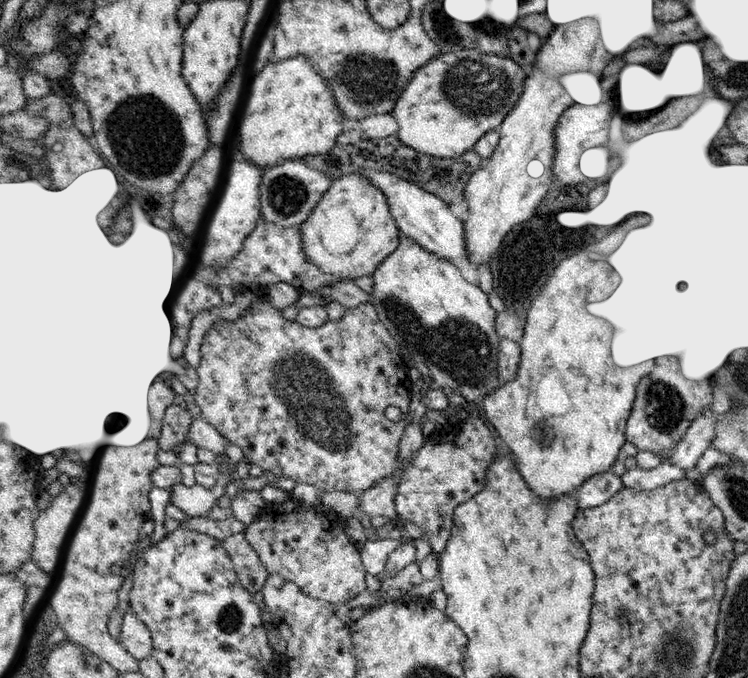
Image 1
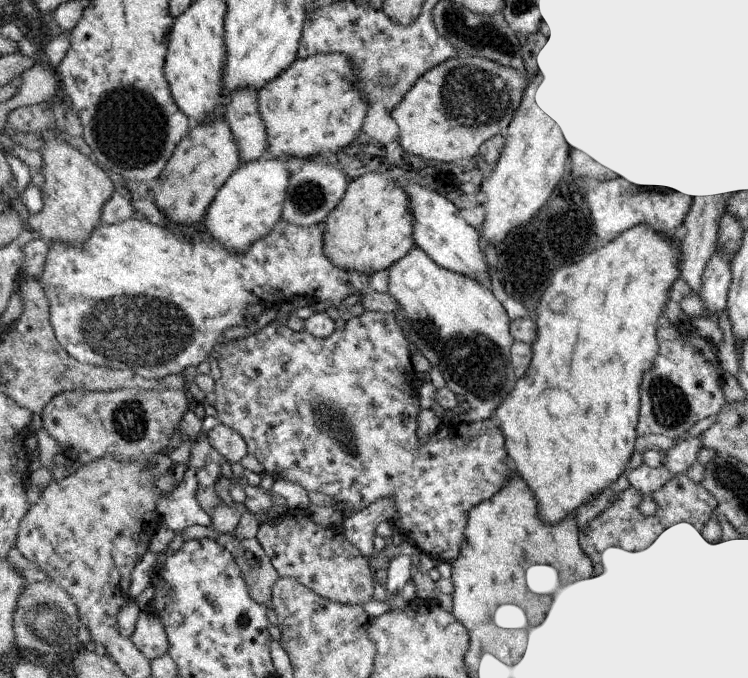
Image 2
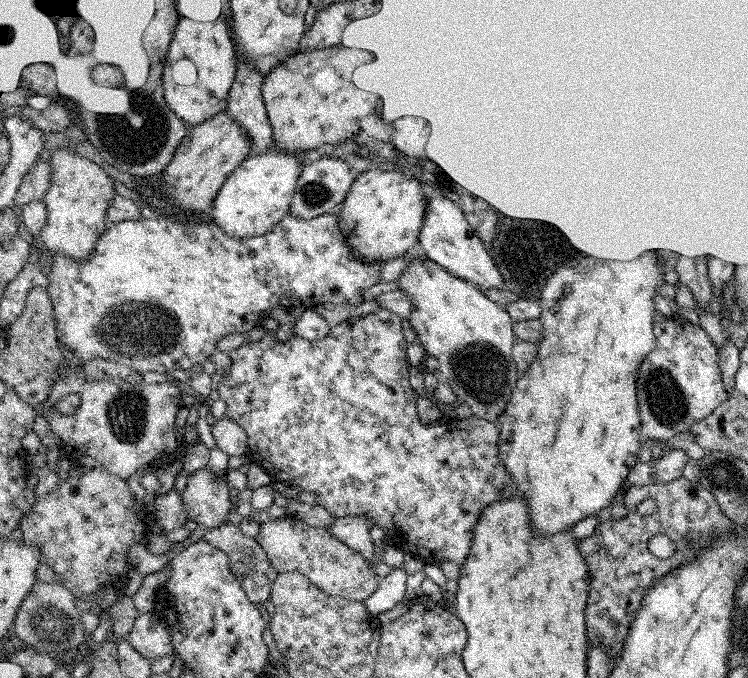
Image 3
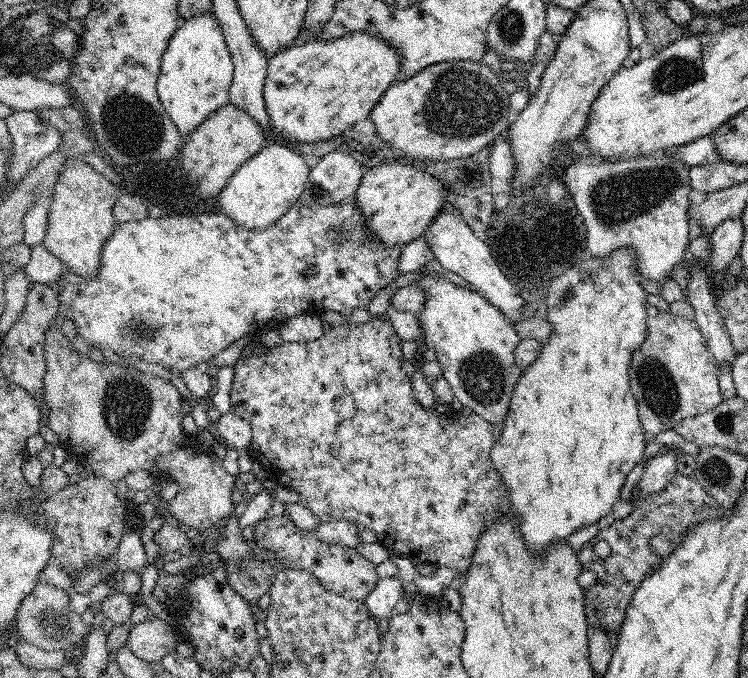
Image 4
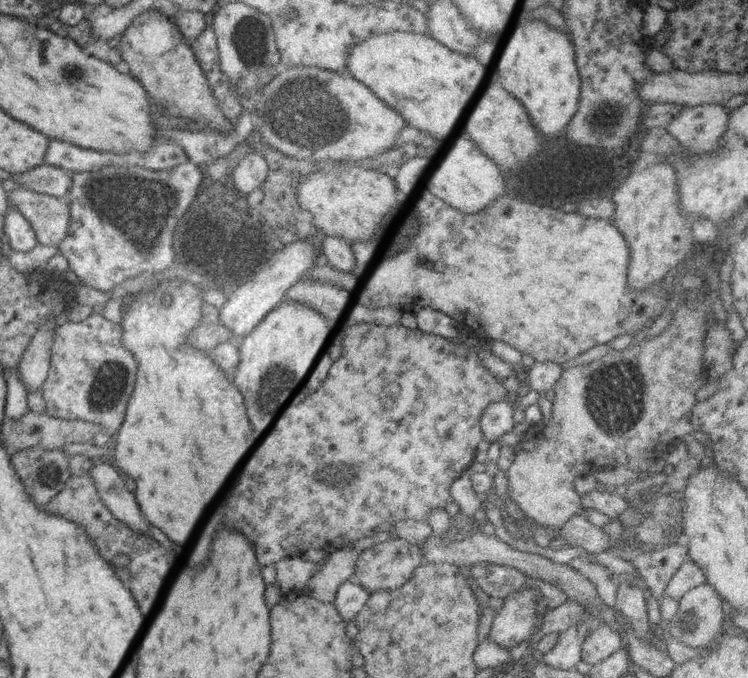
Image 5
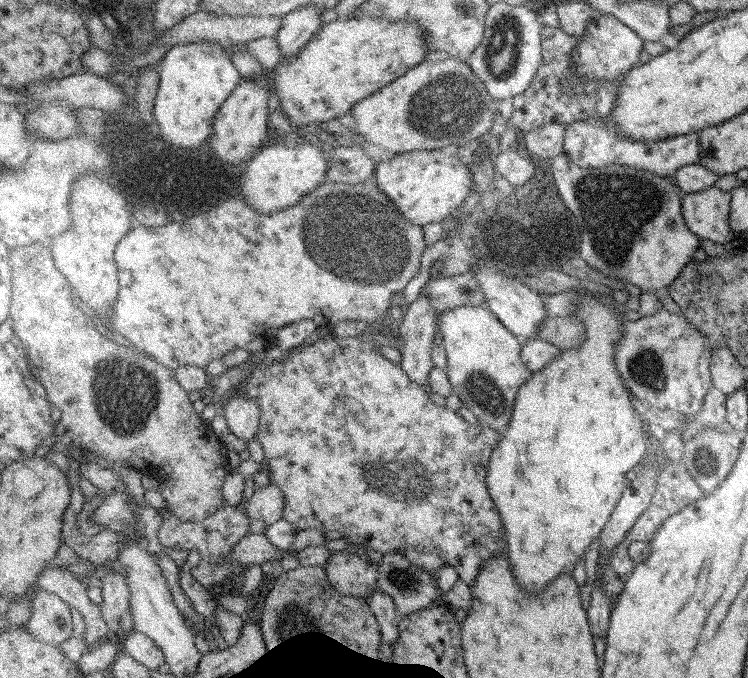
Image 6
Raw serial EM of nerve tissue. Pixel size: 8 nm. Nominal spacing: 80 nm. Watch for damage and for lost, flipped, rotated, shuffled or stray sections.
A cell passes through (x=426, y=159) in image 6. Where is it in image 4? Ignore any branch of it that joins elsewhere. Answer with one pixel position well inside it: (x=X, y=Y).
(x=400, y=203)

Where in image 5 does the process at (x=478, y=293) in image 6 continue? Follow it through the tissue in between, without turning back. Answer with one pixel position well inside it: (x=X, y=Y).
(x=332, y=302)

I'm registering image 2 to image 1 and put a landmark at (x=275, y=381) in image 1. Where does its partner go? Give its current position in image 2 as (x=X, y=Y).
(x=289, y=387)

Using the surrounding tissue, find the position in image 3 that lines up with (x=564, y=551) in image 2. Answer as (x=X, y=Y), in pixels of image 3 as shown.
(x=564, y=551)

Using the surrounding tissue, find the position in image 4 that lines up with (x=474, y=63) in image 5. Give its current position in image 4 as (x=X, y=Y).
(x=288, y=55)

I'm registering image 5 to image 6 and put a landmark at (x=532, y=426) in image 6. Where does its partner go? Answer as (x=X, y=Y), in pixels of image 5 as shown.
(x=227, y=433)

